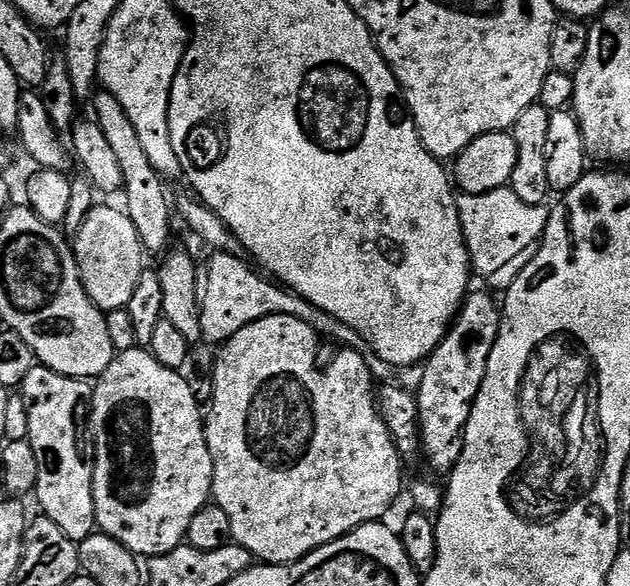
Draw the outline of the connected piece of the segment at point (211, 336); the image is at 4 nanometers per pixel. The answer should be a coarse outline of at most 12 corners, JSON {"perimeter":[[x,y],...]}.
{"perimeter":[[215,252],[201,294],[203,340],[227,343],[267,316],[296,317],[359,352],[380,385],[418,393],[352,327],[240,255]]}

